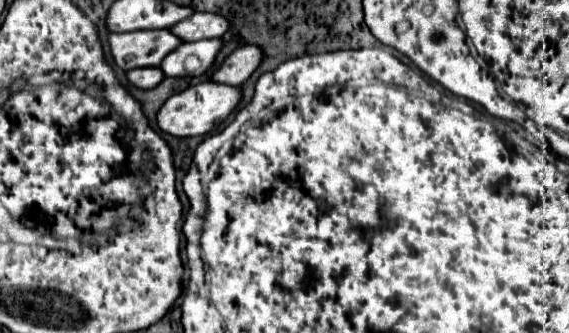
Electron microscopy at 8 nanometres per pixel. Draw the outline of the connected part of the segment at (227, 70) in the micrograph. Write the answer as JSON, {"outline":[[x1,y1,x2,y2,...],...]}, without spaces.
{"outline":[[241,45,211,75,211,81,223,85,241,85,245,79,249,79,249,75,257,69,259,63,261,63,261,51,251,45]]}

